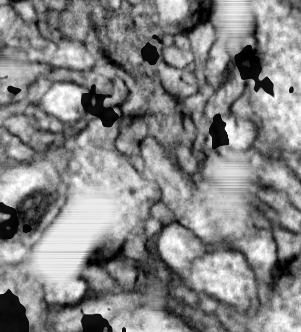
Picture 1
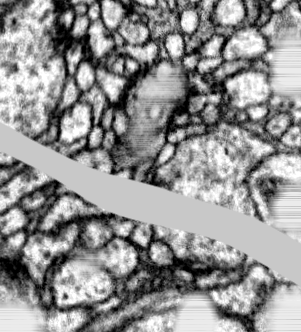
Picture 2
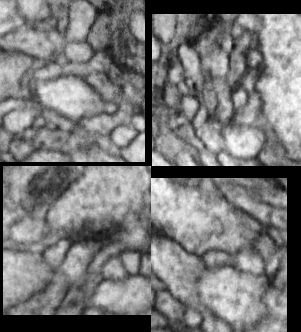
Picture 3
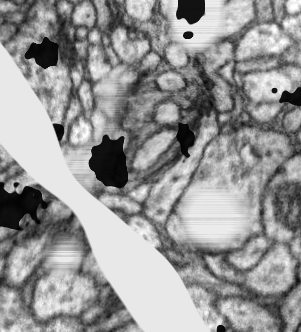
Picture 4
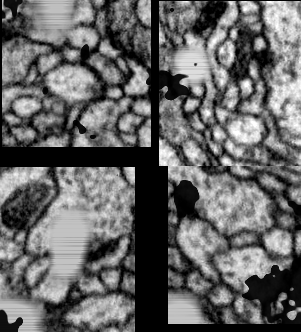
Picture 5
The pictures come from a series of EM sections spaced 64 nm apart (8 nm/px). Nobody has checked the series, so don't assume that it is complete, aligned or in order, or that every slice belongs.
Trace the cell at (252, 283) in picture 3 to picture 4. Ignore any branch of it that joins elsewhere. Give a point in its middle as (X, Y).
(57, 292)

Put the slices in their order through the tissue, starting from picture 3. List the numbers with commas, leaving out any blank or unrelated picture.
3, 5, 1, 2, 4

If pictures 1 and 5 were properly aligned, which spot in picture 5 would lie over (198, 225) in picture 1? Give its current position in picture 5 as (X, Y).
(215, 217)

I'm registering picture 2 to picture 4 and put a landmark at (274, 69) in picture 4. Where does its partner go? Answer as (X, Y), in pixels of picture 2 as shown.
(263, 70)

